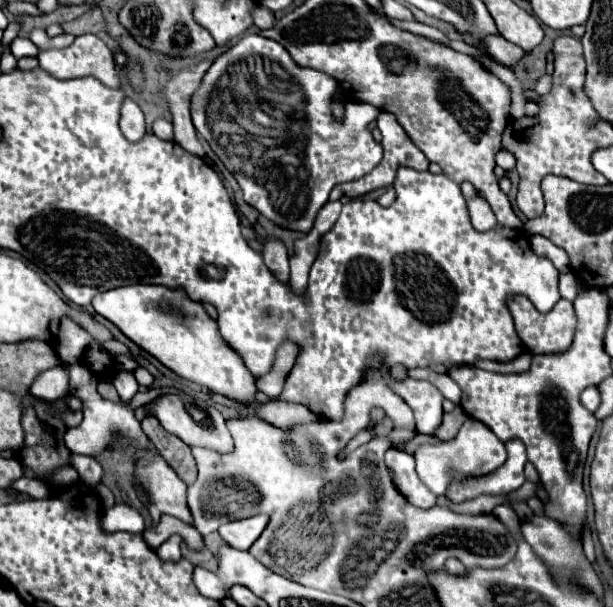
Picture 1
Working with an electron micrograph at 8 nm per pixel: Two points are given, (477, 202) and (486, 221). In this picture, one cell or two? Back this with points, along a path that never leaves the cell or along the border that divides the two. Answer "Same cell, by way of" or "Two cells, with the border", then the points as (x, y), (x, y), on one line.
Same cell, by way of (477, 213)

